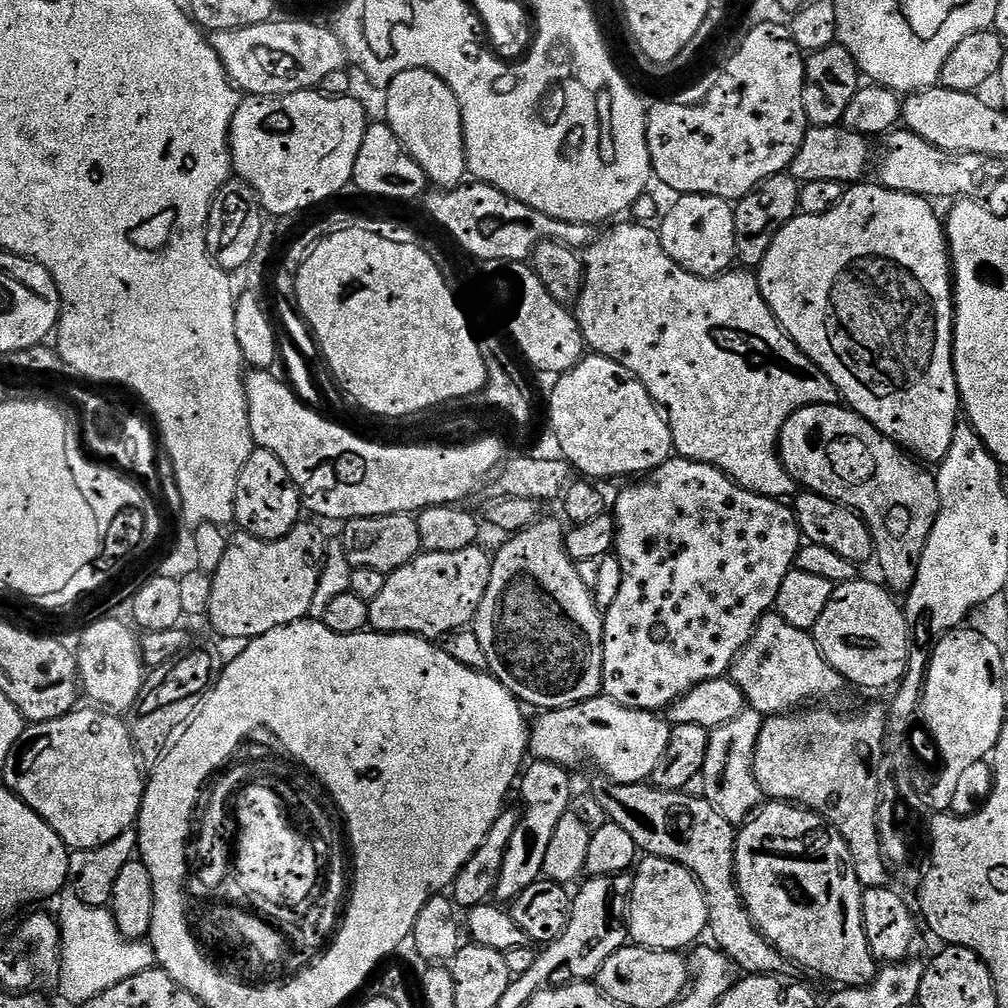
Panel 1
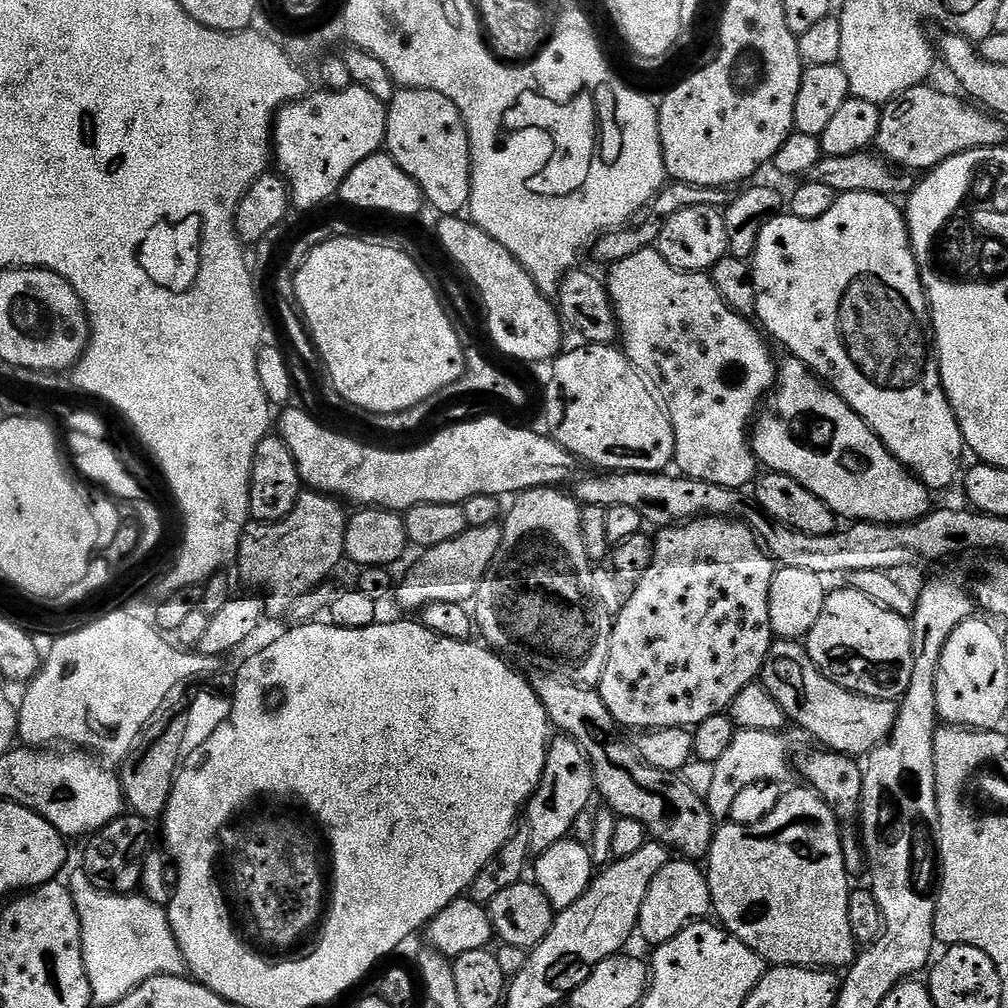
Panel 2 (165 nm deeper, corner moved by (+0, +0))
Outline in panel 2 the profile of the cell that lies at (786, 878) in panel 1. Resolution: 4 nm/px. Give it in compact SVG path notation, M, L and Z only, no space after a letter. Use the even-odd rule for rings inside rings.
M807 786L791 788L757 824L724 822L713 831L706 875L714 916L731 936L746 942L769 965L844 970L856 963L858 945L850 930L850 873L844 862L842 831L836 825L838 817L819 792Z

